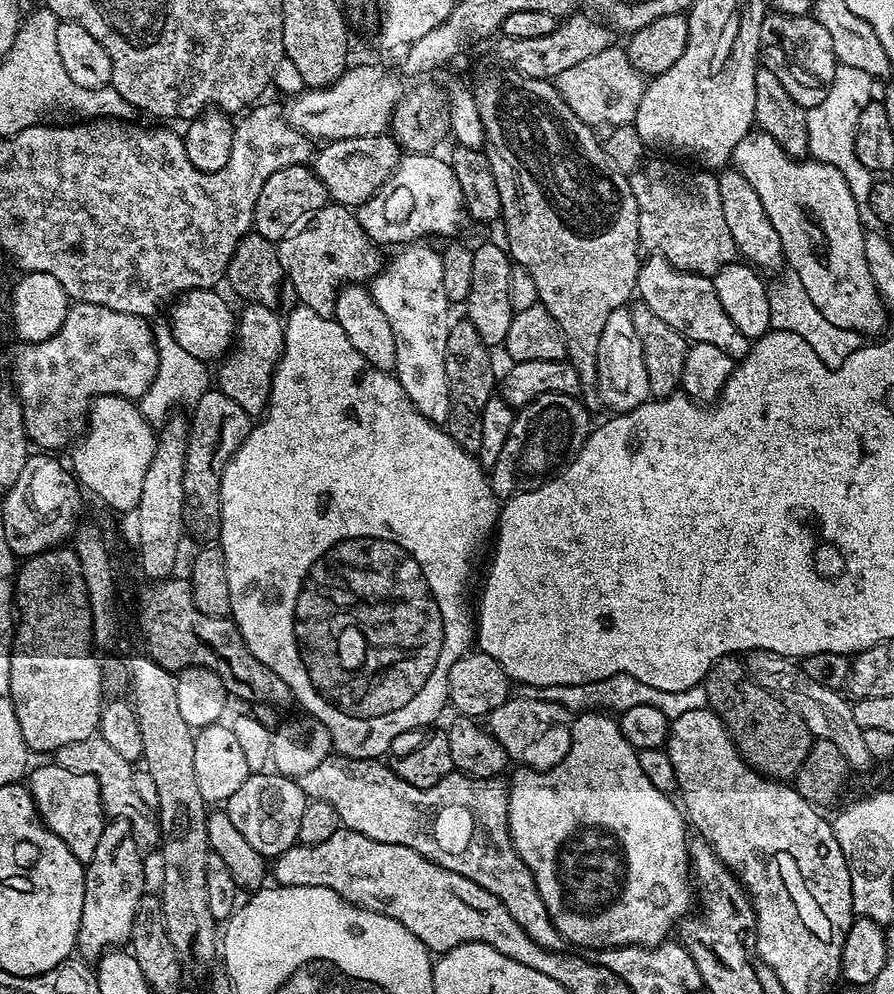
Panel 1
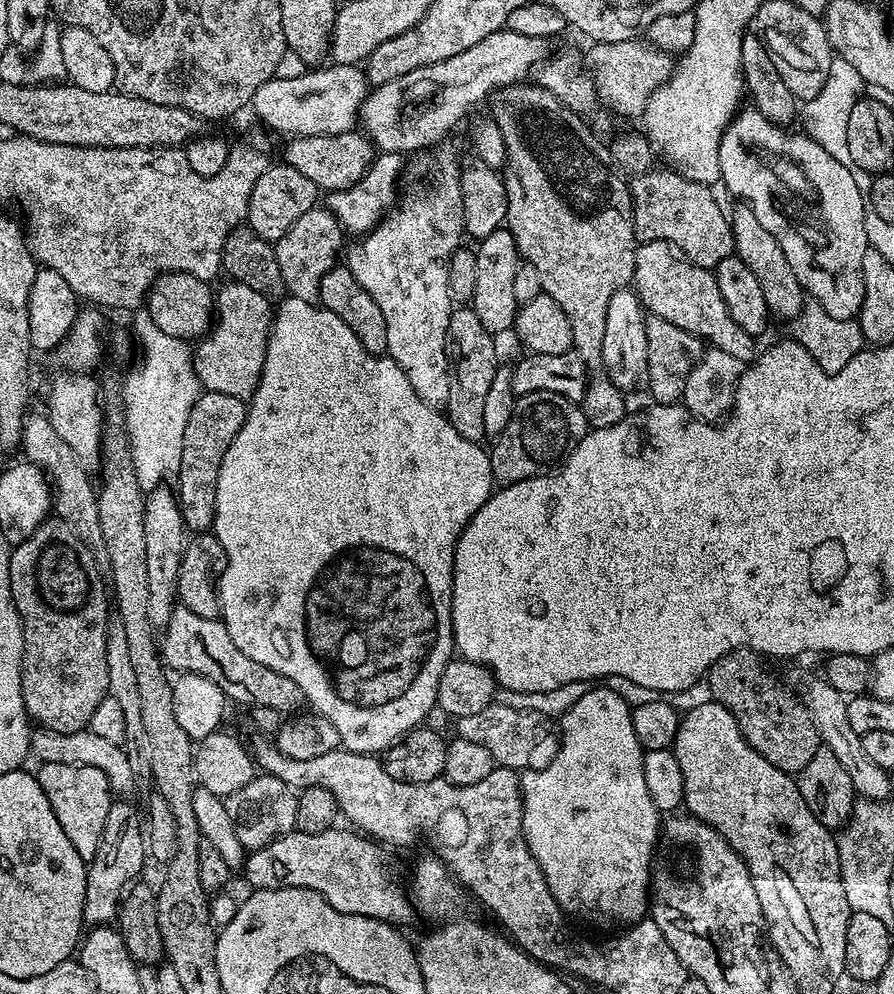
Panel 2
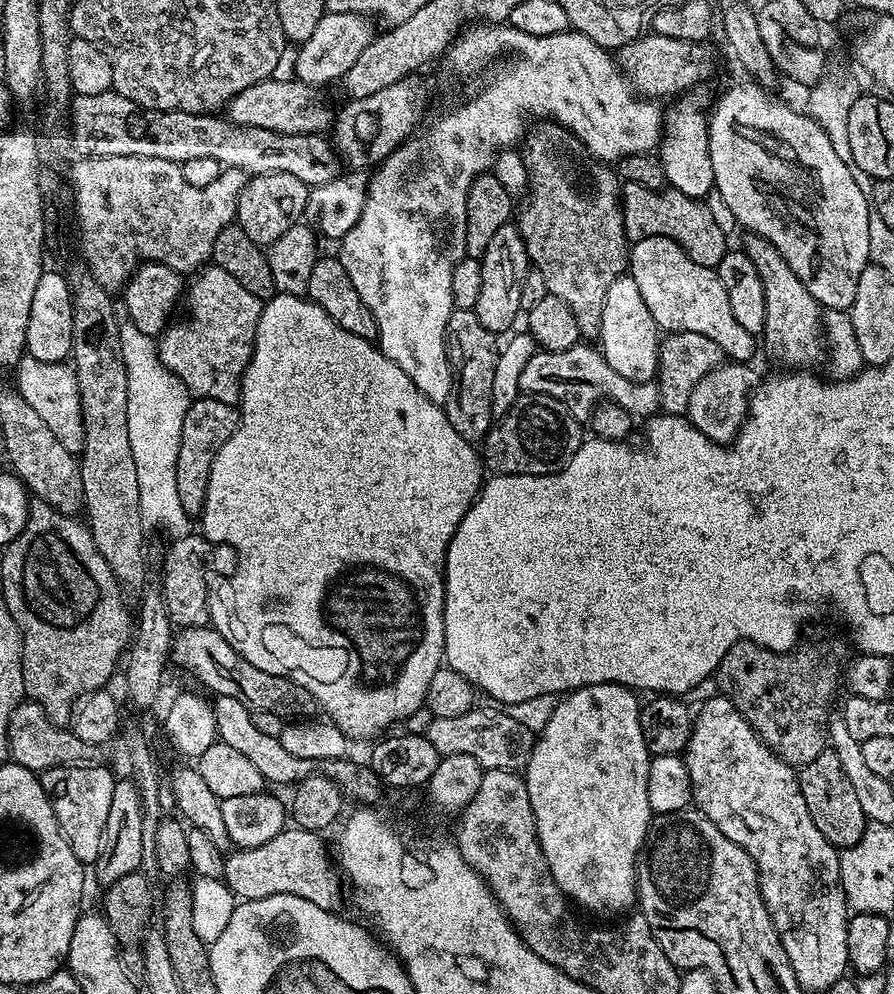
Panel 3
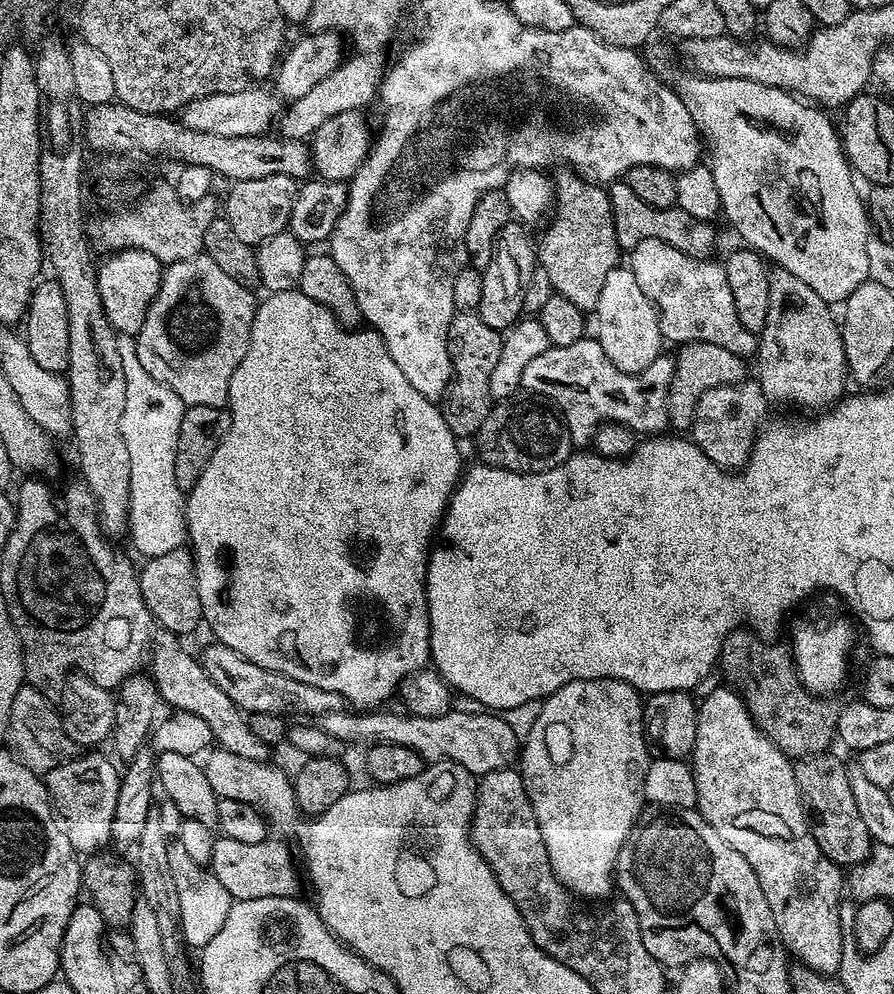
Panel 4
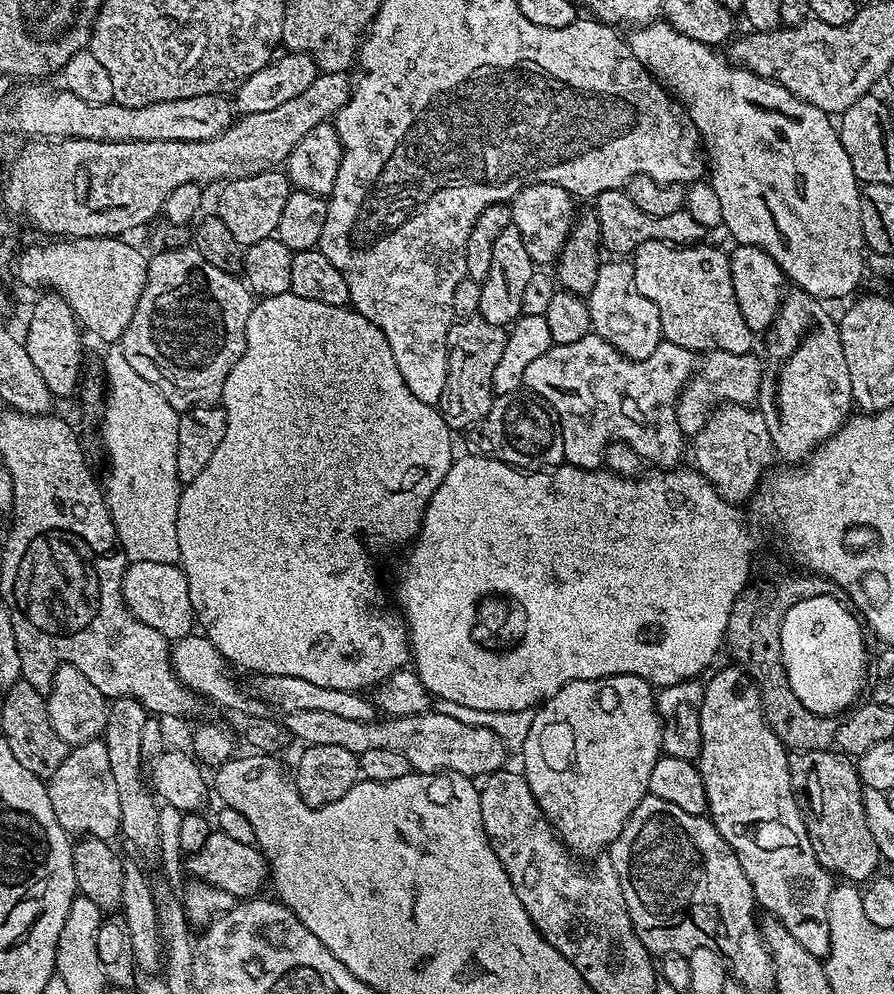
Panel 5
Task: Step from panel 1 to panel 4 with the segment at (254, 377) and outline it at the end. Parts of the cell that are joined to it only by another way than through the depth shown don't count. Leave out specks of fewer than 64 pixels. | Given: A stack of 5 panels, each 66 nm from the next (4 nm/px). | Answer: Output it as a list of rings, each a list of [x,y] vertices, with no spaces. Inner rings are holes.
[[[206,254],[175,260],[165,267],[158,294],[150,302],[145,322],[135,335],[138,362],[146,366],[154,379],[174,390],[174,394],[178,394],[185,406],[225,407],[230,394],[230,378],[234,378],[234,370],[238,370],[238,362],[246,358],[246,350],[250,346],[258,303],[258,296],[252,292],[255,291],[249,285],[234,282],[234,278],[225,274],[222,266],[218,266],[218,262]]]

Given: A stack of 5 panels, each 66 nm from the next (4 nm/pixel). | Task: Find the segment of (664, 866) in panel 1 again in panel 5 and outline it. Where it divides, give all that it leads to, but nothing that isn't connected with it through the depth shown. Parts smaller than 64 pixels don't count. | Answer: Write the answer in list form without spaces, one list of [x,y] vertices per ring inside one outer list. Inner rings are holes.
[[[630,674],[570,681],[566,686],[562,686],[562,690],[558,690],[558,694],[545,700],[533,711],[530,730],[526,734],[522,755],[524,755],[522,774],[530,786],[530,794],[534,794],[542,814],[552,823],[552,828],[564,847],[577,857],[592,856],[599,848],[601,850],[607,849],[612,840],[618,838],[618,834],[623,830],[625,822],[628,821],[630,814],[638,806],[638,802],[642,802],[642,798],[649,795],[650,770],[654,770],[654,762],[659,760],[662,755],[660,750],[660,719],[656,713],[656,692],[653,685],[647,684],[642,678]]]

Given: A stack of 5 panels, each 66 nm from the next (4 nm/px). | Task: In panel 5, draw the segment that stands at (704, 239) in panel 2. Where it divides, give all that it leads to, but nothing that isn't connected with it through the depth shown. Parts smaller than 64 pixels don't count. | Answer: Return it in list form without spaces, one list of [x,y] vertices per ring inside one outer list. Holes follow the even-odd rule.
[[[615,188],[606,190],[595,197],[594,215],[600,227],[600,243],[603,251],[624,258],[636,251],[647,240],[664,240],[668,244],[691,246],[705,239],[706,229],[698,224],[686,211],[666,214],[666,218],[654,218],[654,214],[645,214],[630,202],[627,191]]]

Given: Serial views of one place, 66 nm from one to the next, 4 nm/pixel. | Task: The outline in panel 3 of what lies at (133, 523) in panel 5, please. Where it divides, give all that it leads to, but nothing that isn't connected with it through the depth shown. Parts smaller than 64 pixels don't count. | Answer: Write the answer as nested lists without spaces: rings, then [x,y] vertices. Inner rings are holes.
[[[134,323],[120,324],[122,358],[125,360],[126,385],[129,386],[127,411],[129,418],[130,447],[134,454],[134,463],[138,470],[138,506],[141,508],[141,520],[145,529],[161,528],[168,538],[189,535],[190,517],[182,510],[182,501],[178,499],[176,481],[176,463],[178,446],[182,442],[182,422],[186,410],[192,405],[193,397],[188,388],[160,360],[158,344],[151,335],[144,333]]]

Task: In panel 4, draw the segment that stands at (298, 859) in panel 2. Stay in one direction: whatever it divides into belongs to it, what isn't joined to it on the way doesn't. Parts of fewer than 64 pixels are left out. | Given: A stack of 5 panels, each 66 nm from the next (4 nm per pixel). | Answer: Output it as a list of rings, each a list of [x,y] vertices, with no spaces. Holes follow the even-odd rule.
[[[221,835],[214,842],[214,858],[210,871],[229,891],[233,901],[296,896],[299,893],[300,880],[302,884],[302,876],[298,871],[297,857],[293,849],[289,848],[282,841],[273,840],[273,838],[257,843],[245,843]],[[296,868],[298,873],[296,873]]]

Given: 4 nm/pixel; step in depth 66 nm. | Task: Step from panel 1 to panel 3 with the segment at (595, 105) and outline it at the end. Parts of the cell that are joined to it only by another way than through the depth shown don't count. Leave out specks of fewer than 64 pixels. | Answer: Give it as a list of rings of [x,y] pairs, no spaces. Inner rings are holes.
[[[645,34],[639,40],[632,40],[615,49],[614,59],[641,96],[661,98],[660,96],[672,96],[675,92],[685,93],[686,88],[700,83],[715,72],[716,58],[710,45],[708,42]]]

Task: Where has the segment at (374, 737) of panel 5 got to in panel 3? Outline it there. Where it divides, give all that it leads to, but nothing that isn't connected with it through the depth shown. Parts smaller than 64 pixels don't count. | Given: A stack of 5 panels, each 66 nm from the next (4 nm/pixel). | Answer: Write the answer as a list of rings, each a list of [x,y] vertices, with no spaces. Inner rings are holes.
[[[473,707],[471,712],[458,714],[454,718],[435,718],[426,729],[429,742],[438,750],[441,757],[453,754],[470,754],[478,761],[481,768],[519,769],[527,761],[534,743],[533,729],[527,728],[514,719],[511,711],[492,708]],[[500,711],[500,712],[499,712]],[[520,764],[520,765],[519,765]]]

